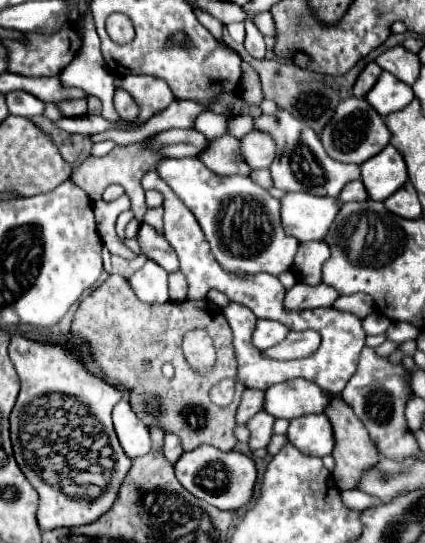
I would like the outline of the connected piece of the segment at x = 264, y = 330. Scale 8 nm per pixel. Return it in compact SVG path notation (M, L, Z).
M257 320L257 326L253 330L253 346L257 346L259 350L271 348L279 344L287 336L287 332L289 330L283 324L271 320Z

